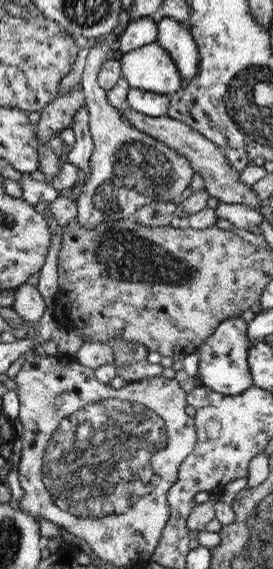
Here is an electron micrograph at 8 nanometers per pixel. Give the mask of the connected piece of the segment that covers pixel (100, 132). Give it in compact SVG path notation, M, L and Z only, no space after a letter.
M113 30L97 38L95 46L89 50L85 58L80 82L88 110L88 132L91 141L93 141L93 151L89 158L89 175L87 180L83 182L79 199L75 203L77 215L75 220L83 228L89 228L89 230L107 220L130 219L135 210L149 202L175 202L194 176L189 164L181 156L178 156L175 151L165 146L165 144L153 139L152 136L125 124L117 108L107 103L107 99L105 99L106 92L97 84L96 78L101 63L110 55L109 48L114 38Z

